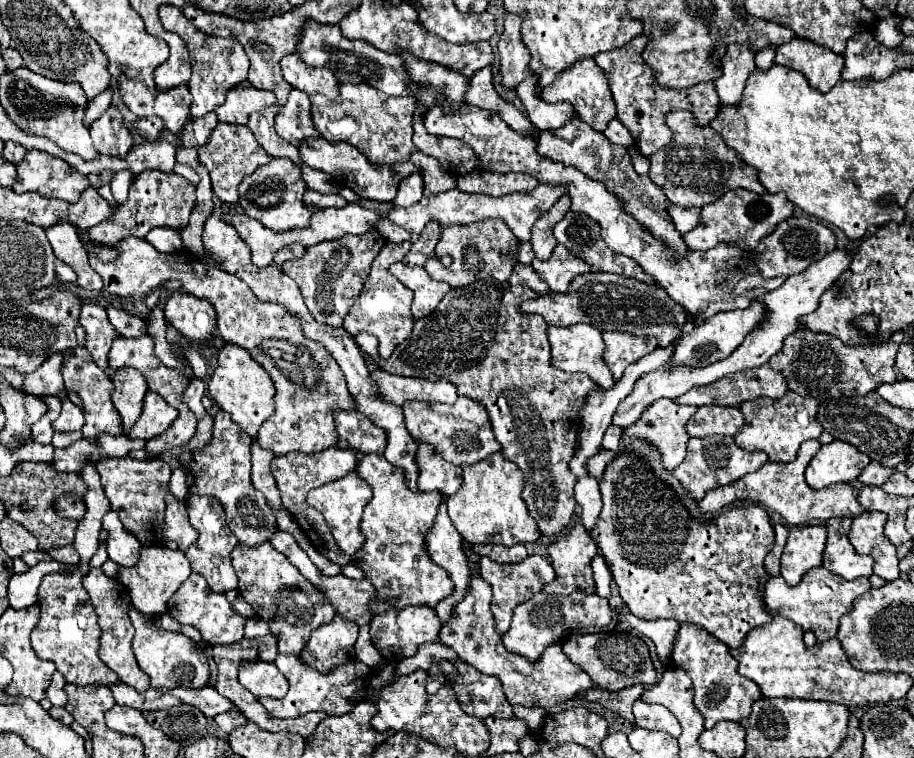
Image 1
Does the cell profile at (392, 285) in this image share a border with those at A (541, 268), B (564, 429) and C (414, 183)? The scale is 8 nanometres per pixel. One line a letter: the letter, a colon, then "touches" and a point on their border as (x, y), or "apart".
A: apart
B: touches (378, 341)
C: apart

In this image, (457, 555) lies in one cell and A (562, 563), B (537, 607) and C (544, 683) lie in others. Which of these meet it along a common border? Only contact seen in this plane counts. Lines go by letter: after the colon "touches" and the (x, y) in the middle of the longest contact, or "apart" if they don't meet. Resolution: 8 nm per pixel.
A: apart
B: apart
C: touches (461, 598)

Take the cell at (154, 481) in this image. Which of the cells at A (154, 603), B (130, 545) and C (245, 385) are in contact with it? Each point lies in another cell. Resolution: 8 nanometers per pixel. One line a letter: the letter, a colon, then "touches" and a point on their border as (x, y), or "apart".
A: touches (151, 546)
B: touches (119, 518)
C: apart

